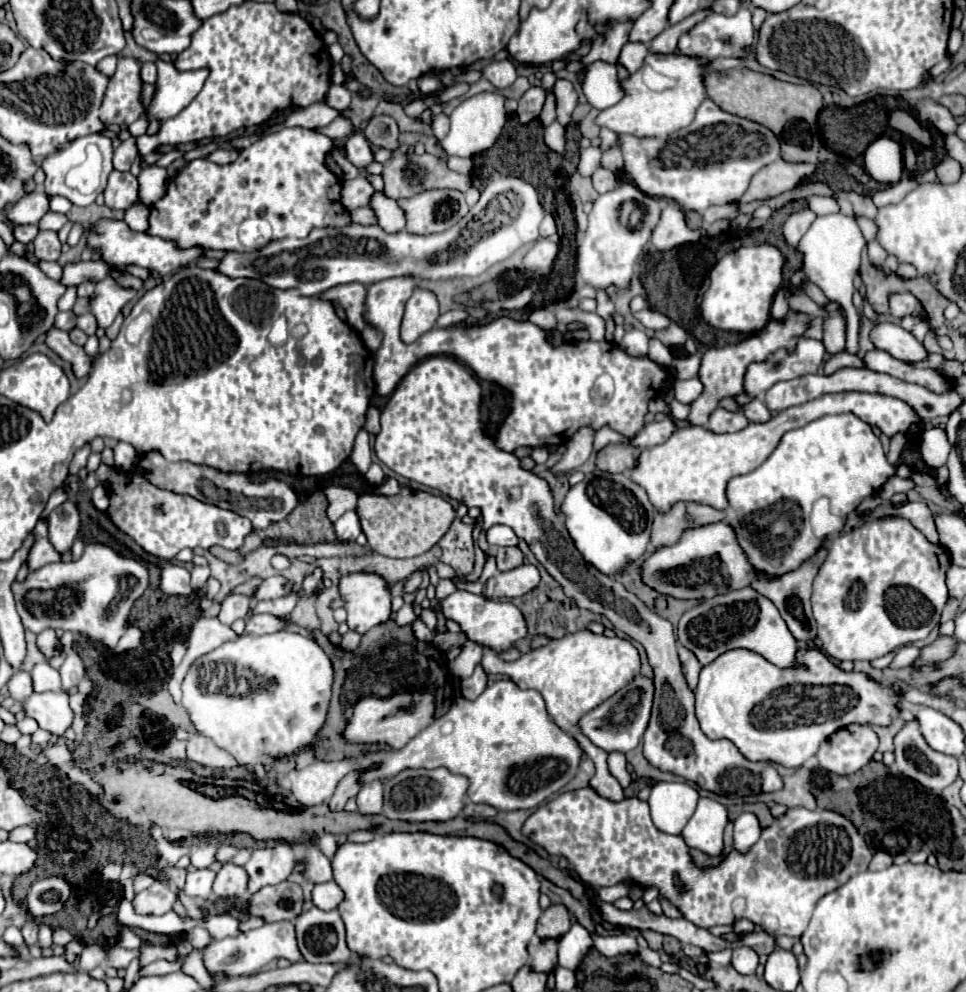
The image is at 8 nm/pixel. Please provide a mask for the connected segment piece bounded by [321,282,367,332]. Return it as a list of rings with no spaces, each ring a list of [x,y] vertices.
[[[359,282],[341,284],[341,286],[335,286],[335,288],[321,294],[321,298],[331,300],[331,302],[339,302],[345,308],[347,322],[357,332],[361,332],[365,328],[365,318],[363,318],[365,296],[367,296],[367,286],[359,284]]]

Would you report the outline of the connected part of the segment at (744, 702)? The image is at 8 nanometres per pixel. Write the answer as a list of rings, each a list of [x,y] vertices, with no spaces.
[[[747,648],[727,650],[701,668],[699,682],[707,684],[707,694],[695,694],[695,714],[707,738],[727,738],[747,760],[775,762],[787,768],[803,766],[807,758],[817,754],[821,742],[849,724],[891,726],[893,716],[899,714],[899,702],[905,690],[899,684],[901,692],[895,692],[891,682],[877,682],[865,672],[845,672],[817,648],[799,648],[795,664],[789,668],[779,668]]]

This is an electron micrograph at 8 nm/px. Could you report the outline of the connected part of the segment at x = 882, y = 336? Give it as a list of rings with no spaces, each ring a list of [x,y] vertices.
[[[889,322],[875,324],[871,332],[871,340],[879,350],[885,350],[893,358],[899,358],[905,362],[921,362],[929,356],[925,346],[913,334]]]

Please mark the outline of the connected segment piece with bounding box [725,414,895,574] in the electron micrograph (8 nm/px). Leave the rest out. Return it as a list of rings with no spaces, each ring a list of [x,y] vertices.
[[[855,414],[823,416],[803,428],[785,432],[779,446],[757,470],[729,480],[731,514],[725,522],[735,526],[739,544],[747,550],[755,570],[783,574],[811,558],[821,544],[809,522],[815,500],[827,496],[831,510],[845,516],[863,498],[879,492],[893,474],[895,466],[887,462],[881,440],[867,422]]]

